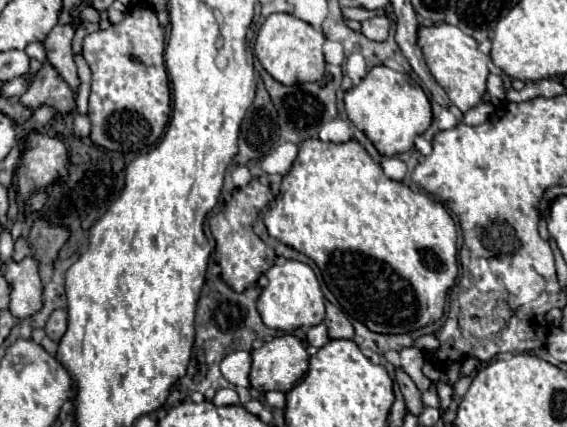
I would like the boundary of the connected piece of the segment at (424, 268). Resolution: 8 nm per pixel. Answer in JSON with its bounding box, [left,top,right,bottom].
[264,138,458,334]

